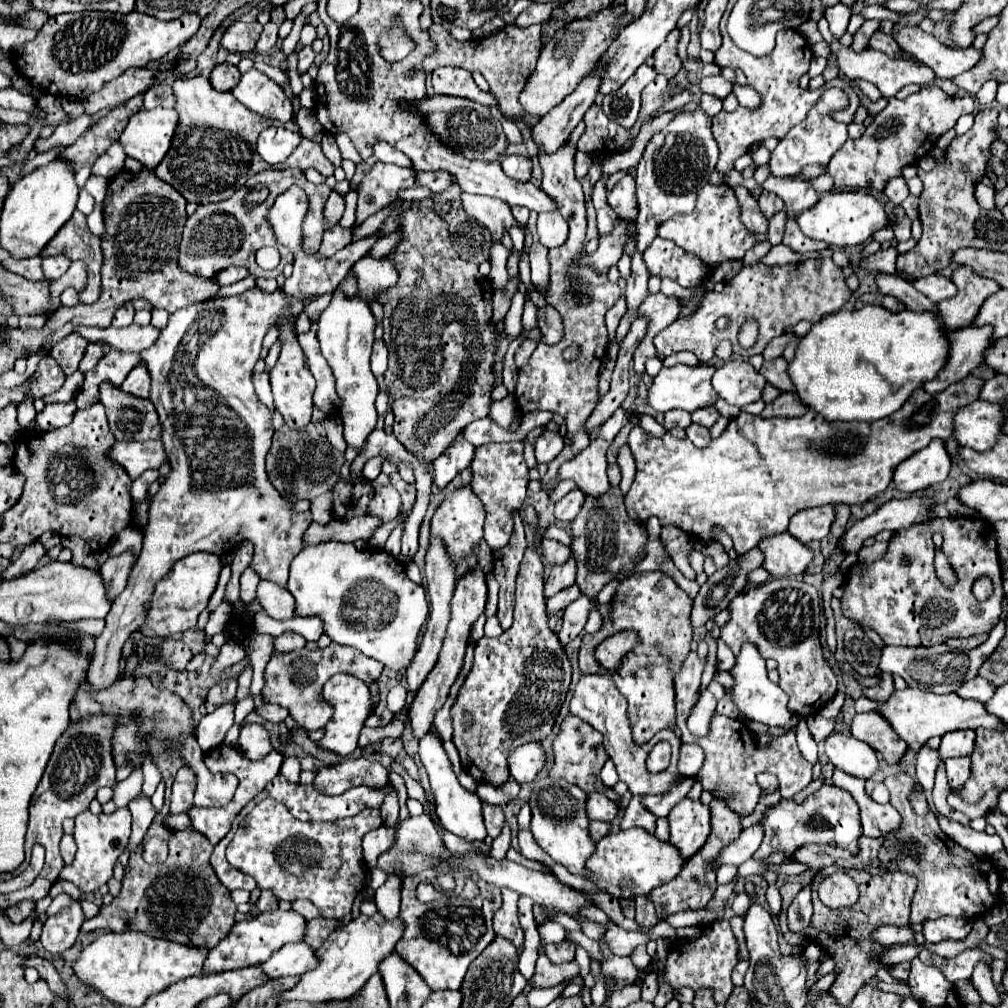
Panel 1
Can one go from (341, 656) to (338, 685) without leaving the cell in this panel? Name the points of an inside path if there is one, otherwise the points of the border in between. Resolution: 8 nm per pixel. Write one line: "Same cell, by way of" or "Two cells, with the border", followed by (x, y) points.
Two cells, with the border (326, 723), (331, 719), (332, 708), (329, 703), (323, 702), (321, 694), (324, 685), (330, 677), (337, 674), (348, 674), (367, 684)

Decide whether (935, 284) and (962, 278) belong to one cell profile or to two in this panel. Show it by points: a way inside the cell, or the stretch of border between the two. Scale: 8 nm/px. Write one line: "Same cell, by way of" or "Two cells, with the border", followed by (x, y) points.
Two cells, with the border (937, 304), (940, 303), (940, 301), (943, 301), (944, 299), (949, 299), (950, 297), (953, 297), (957, 293), (957, 287), (949, 279)

